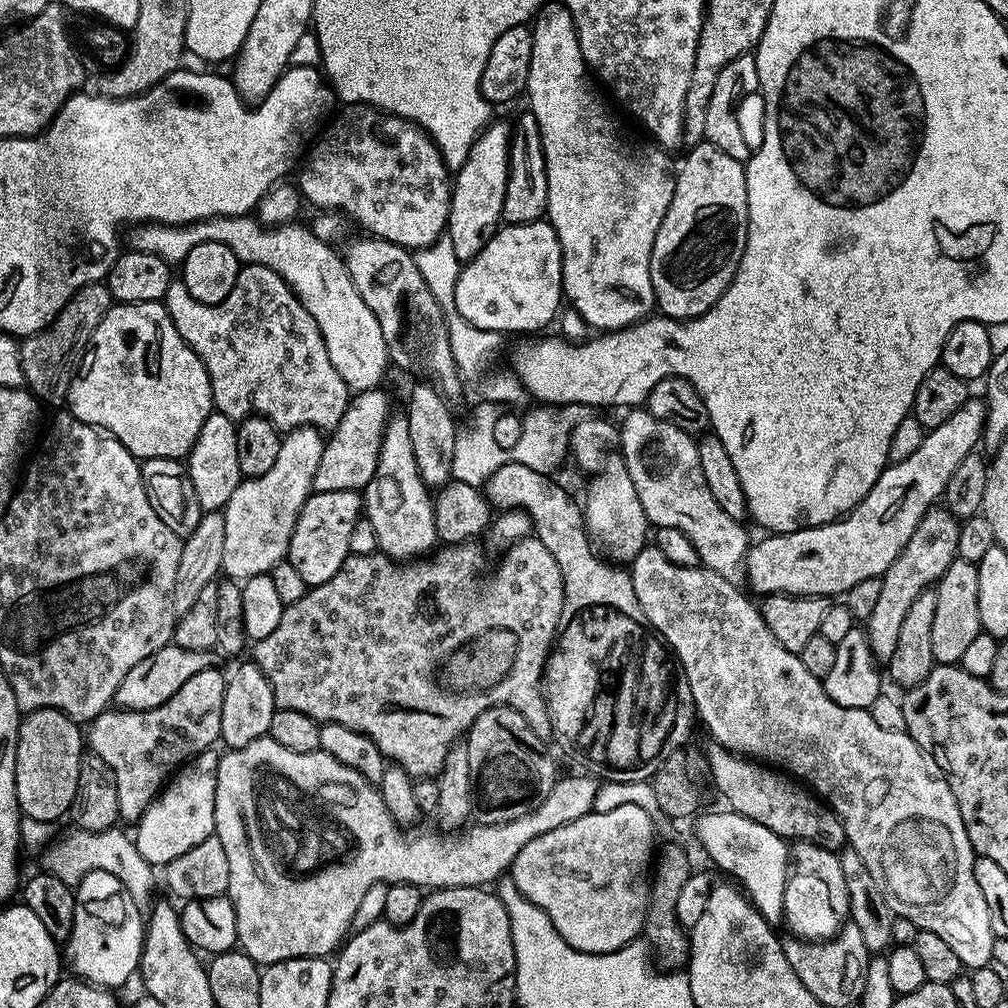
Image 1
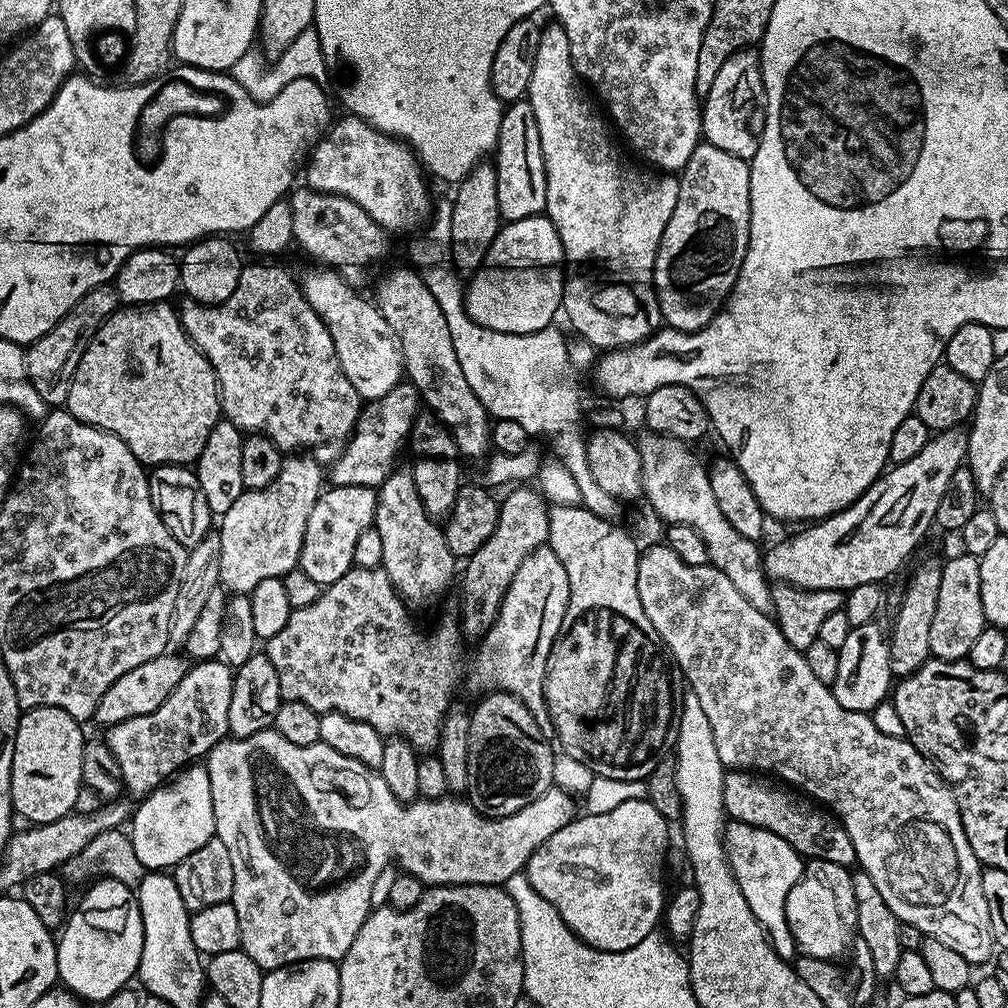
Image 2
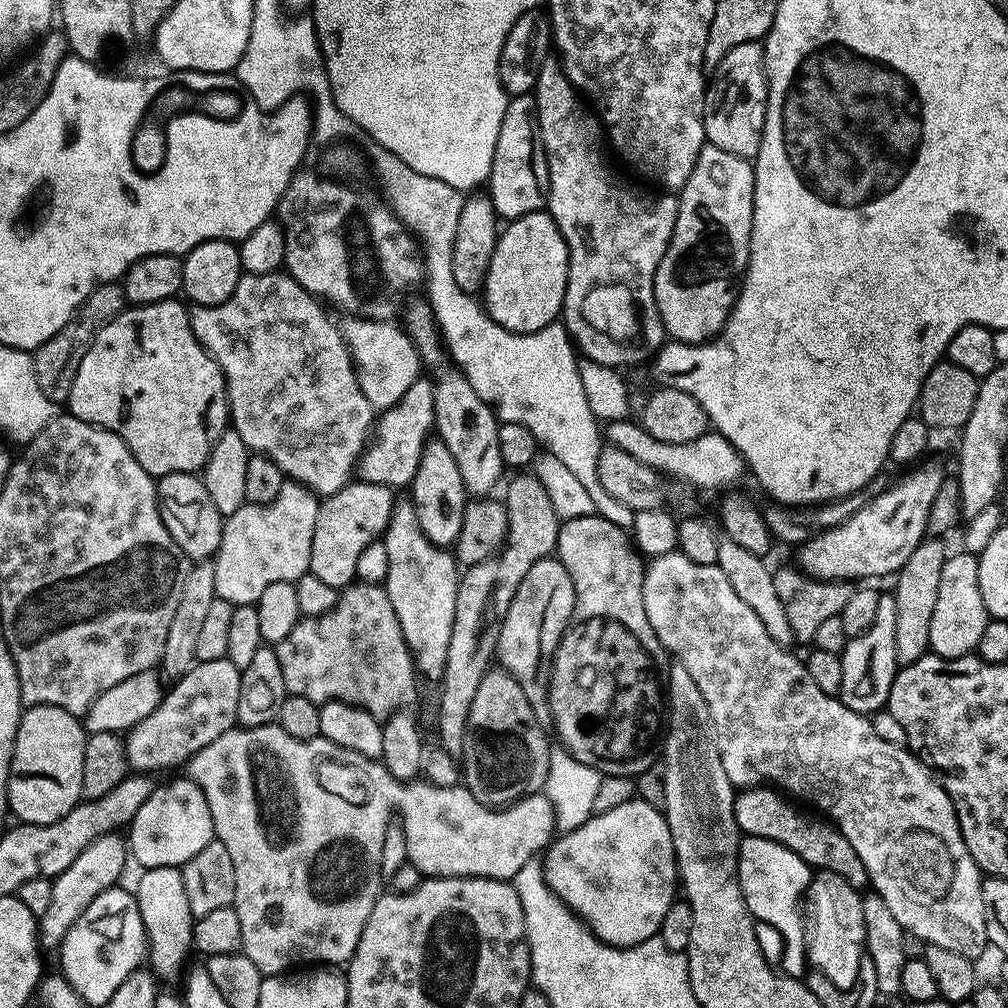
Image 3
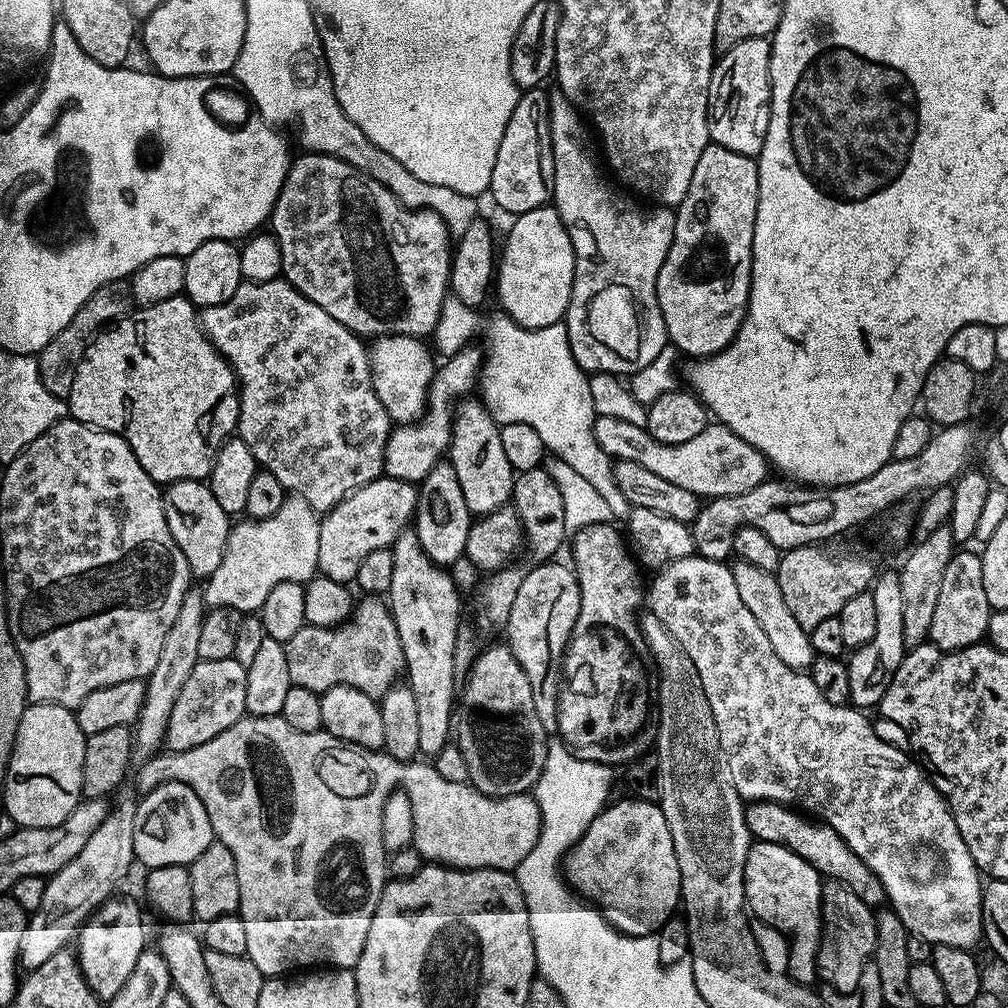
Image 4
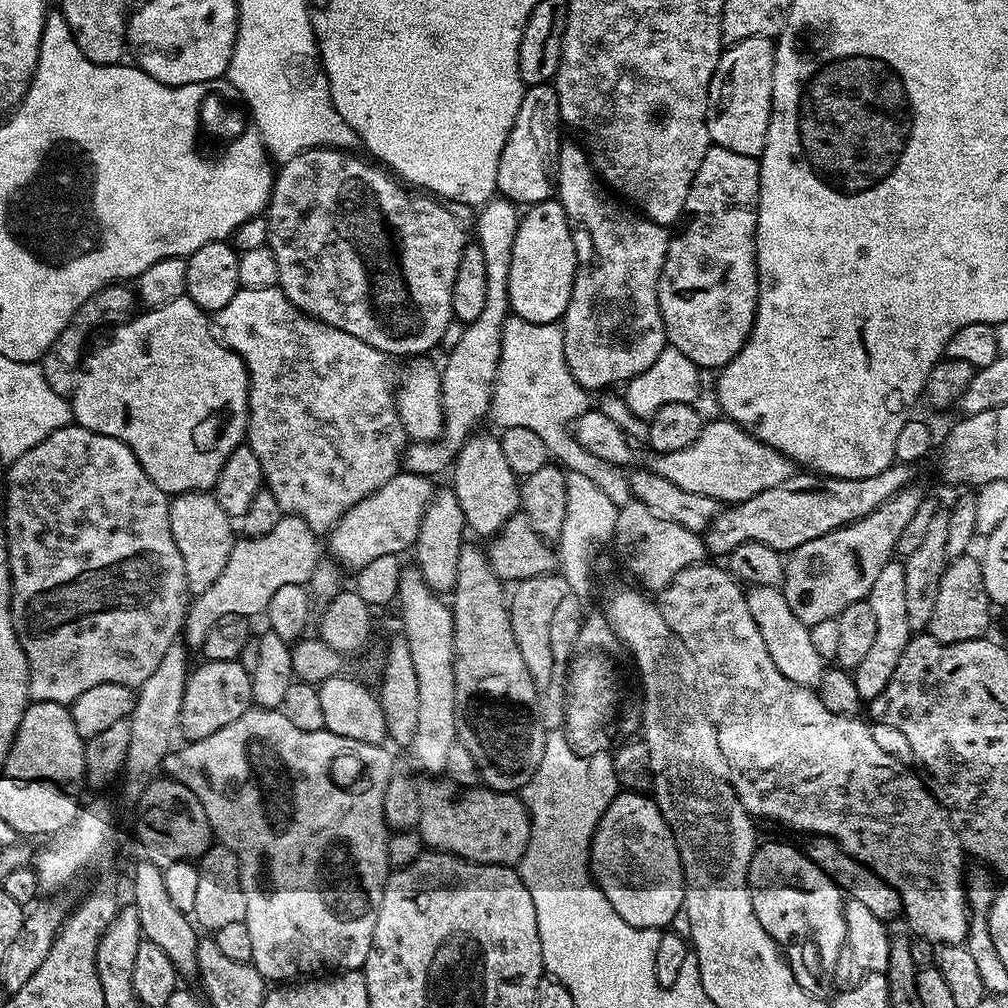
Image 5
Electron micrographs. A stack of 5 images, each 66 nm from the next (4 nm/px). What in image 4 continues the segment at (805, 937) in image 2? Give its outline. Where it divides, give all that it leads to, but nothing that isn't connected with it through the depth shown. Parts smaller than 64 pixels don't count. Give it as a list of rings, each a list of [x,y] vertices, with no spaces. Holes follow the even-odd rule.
[[[828,880],[822,888],[822,920],[826,925],[826,939],[823,941],[818,957],[818,976],[821,981],[827,982],[839,992],[849,992],[858,986],[858,978],[862,978],[864,965],[873,959],[876,951],[876,918],[873,909],[858,898],[846,886],[837,880]]]

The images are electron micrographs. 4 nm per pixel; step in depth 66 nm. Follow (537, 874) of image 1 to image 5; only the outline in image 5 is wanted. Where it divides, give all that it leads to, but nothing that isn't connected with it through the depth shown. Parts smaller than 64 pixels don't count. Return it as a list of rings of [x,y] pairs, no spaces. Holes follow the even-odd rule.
[[[624,790],[612,799],[592,839],[590,871],[610,906],[618,910],[618,918],[622,918],[622,922],[630,922],[630,926],[664,930],[675,916],[681,915],[684,907],[684,867],[674,834],[651,795]]]

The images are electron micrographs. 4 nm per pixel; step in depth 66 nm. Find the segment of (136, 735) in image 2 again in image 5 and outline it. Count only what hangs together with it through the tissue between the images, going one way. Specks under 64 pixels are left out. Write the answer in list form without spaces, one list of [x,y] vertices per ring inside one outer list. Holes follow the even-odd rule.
[[[204,660],[188,674],[180,711],[179,735],[188,742],[210,738],[210,734],[218,734],[222,726],[230,726],[230,722],[242,718],[242,714],[246,714],[250,707],[253,707],[251,672],[247,672],[239,660]]]

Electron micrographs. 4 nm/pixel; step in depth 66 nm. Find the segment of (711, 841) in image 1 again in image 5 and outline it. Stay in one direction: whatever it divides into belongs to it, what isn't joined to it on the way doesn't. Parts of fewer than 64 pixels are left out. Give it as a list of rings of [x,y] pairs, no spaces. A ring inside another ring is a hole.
[[[764,844],[757,847],[748,871],[748,887],[752,890],[754,914],[762,922],[762,930],[778,945],[783,957],[788,961],[788,969],[794,974],[796,984],[802,986],[811,996],[823,997],[824,991],[832,984],[832,971],[836,959],[841,959],[846,948],[846,922],[844,921],[844,900],[836,884],[809,860],[803,851],[788,844]]]

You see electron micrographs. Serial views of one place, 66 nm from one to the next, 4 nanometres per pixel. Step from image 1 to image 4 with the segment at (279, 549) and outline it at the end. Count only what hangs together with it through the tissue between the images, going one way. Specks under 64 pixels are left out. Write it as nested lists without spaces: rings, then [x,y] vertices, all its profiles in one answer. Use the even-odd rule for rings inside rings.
[[[289,495],[278,506],[274,514],[265,520],[244,518],[241,524],[233,523],[228,533],[228,541],[222,554],[222,562],[218,562],[218,570],[207,577],[203,585],[204,603],[208,608],[233,608],[242,614],[252,614],[263,606],[270,590],[278,586],[278,582],[298,582],[304,584],[318,572],[318,534],[321,517],[301,496]]]

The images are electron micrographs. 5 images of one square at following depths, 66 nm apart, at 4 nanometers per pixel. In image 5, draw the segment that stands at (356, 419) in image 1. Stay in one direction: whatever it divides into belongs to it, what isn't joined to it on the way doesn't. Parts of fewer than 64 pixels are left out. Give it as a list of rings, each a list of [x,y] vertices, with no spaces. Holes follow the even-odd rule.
[[[493,198],[479,209],[475,217],[476,228],[475,243],[479,244],[482,250],[482,258],[486,258],[486,307],[482,309],[482,314],[472,324],[463,329],[461,338],[447,353],[448,361],[442,364],[440,373],[440,386],[442,392],[442,420],[440,435],[435,440],[418,440],[409,443],[402,453],[402,468],[405,472],[413,472],[419,476],[436,478],[439,472],[447,473],[456,463],[456,456],[460,453],[460,448],[467,442],[469,436],[480,424],[482,418],[489,415],[491,406],[492,388],[495,386],[496,375],[499,370],[500,351],[502,350],[503,326],[509,318],[510,309],[508,307],[508,279],[510,278],[510,254],[514,254],[514,234],[518,234],[521,213],[517,205],[512,201],[503,198]]]

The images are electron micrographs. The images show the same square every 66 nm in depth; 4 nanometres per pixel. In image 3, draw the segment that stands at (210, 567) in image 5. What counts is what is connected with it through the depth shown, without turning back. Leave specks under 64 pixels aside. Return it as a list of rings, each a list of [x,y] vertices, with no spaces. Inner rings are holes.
[[[174,472],[156,480],[156,498],[160,505],[160,517],[170,530],[170,538],[178,542],[178,546],[192,562],[204,562],[213,555],[220,546],[220,529],[222,517],[220,511],[210,502],[210,494],[206,494],[206,486],[199,475],[190,472]]]

